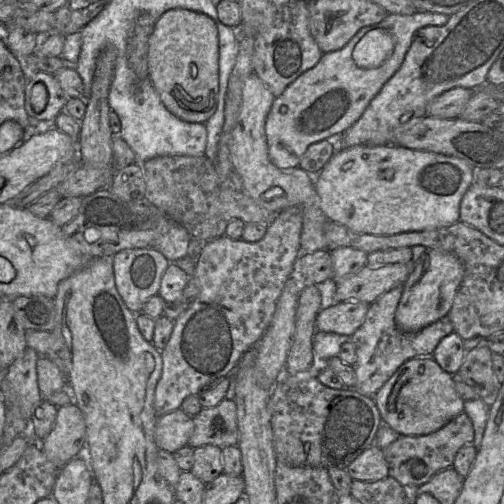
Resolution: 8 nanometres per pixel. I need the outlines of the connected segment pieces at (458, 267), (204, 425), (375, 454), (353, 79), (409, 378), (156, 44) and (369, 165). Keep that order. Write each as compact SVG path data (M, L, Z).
M427 249L412 266L404 283L395 321L399 329L414 333L448 315L461 285L464 266L453 254L437 249Z
M224 399L217 406L202 408L193 417L194 429L187 446L196 449L213 445L221 449L238 444L236 404L234 400Z
M373 444L364 450L347 467L352 479L377 481L389 476L389 467L383 450Z
M417 11L411 15L388 14L381 22L361 28L341 49L323 53L313 68L300 75L273 101L265 122L272 163L281 169L299 167L301 158L311 144L324 139L337 139L361 117L370 101L398 71L416 31L427 26L443 26L448 19L448 15L426 11Z
M432 356L415 357L402 364L375 394L383 424L400 435L431 434L464 412L464 400L455 387L456 376L443 370Z
M186 9L166 11L149 38L149 79L165 108L189 123L206 123L215 113L219 92L219 39L209 16Z
M356 145L335 151L326 166L315 175L314 186L328 220L357 233L394 235L448 227L460 221L460 203L475 176L476 170L468 163L441 153L399 145Z

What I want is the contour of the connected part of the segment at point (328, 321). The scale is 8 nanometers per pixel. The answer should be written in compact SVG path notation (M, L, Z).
M360 301L335 302L320 310L316 329L351 337L363 324L370 304Z

